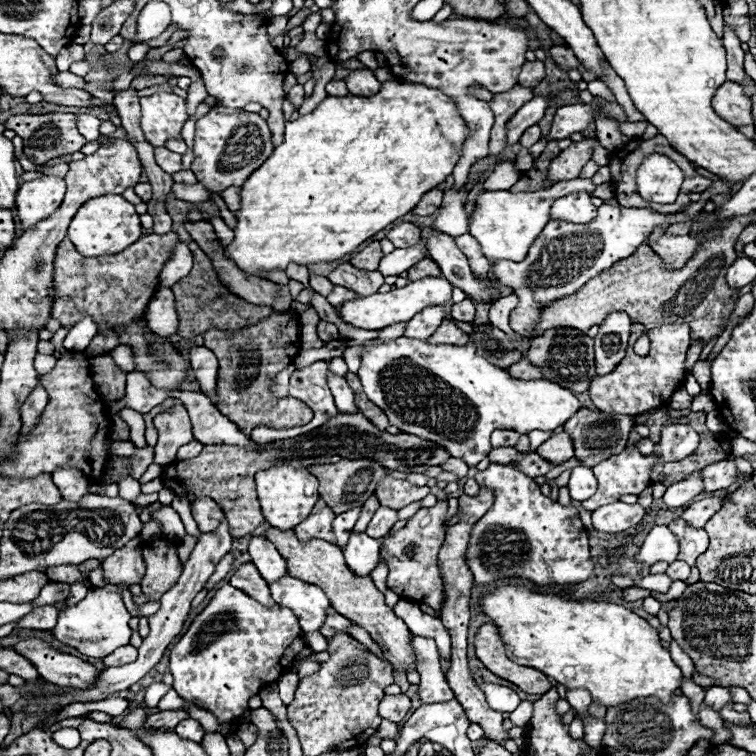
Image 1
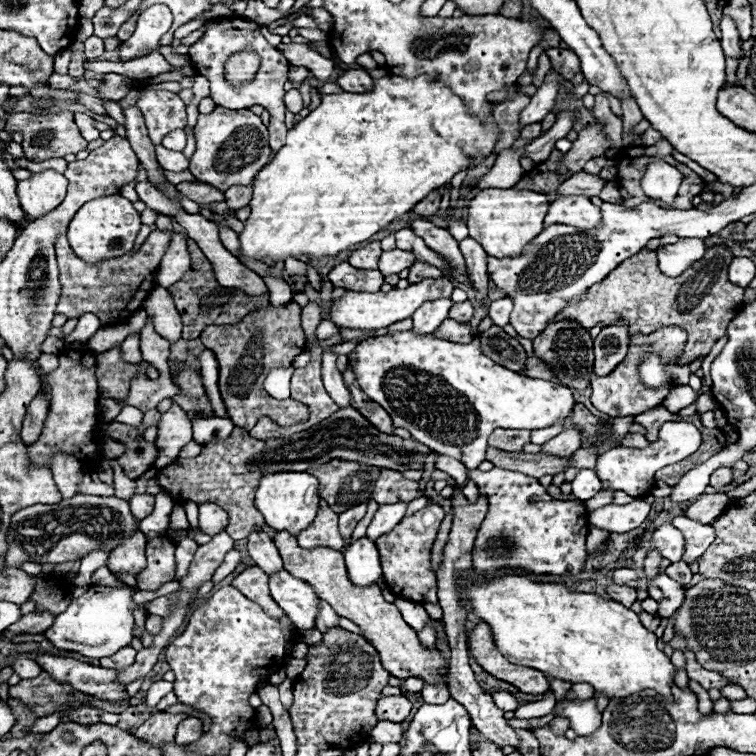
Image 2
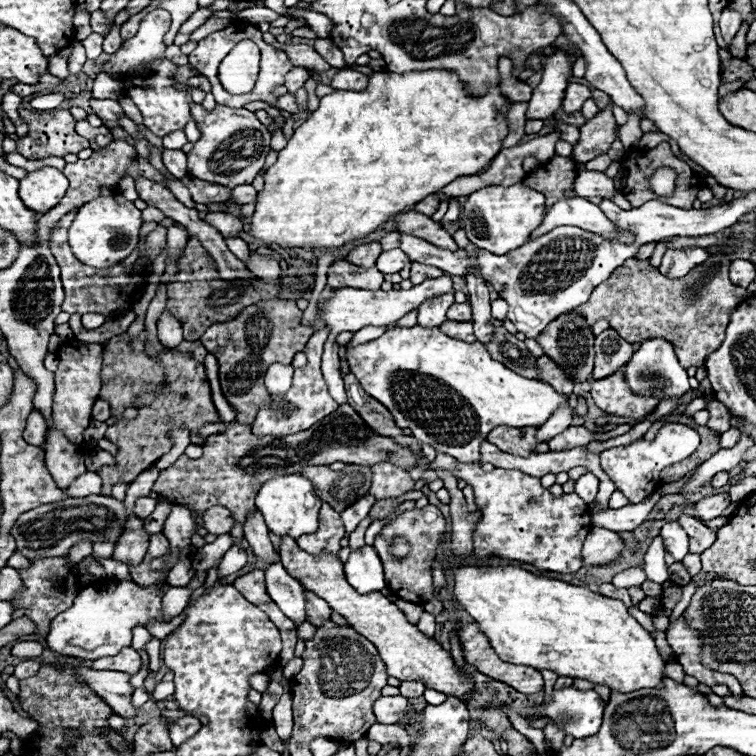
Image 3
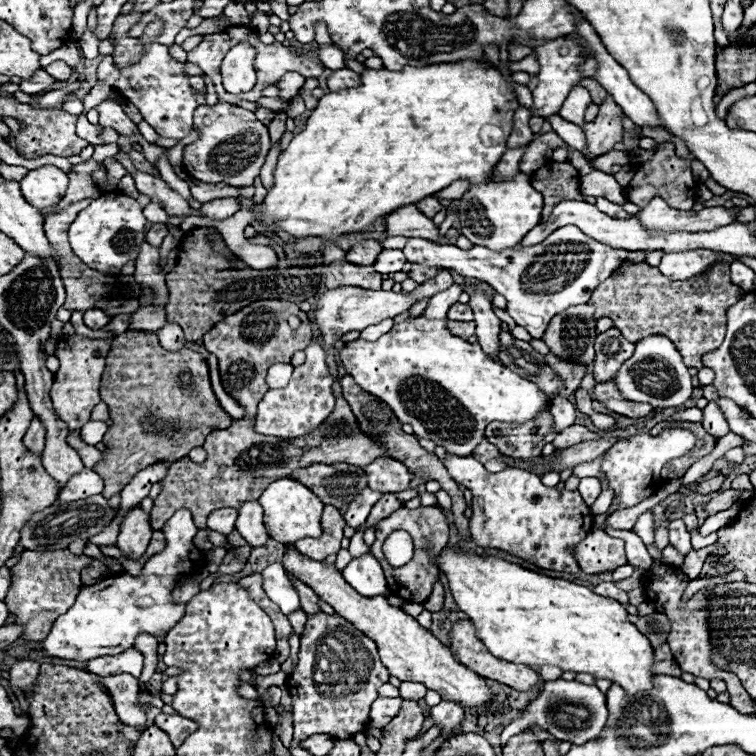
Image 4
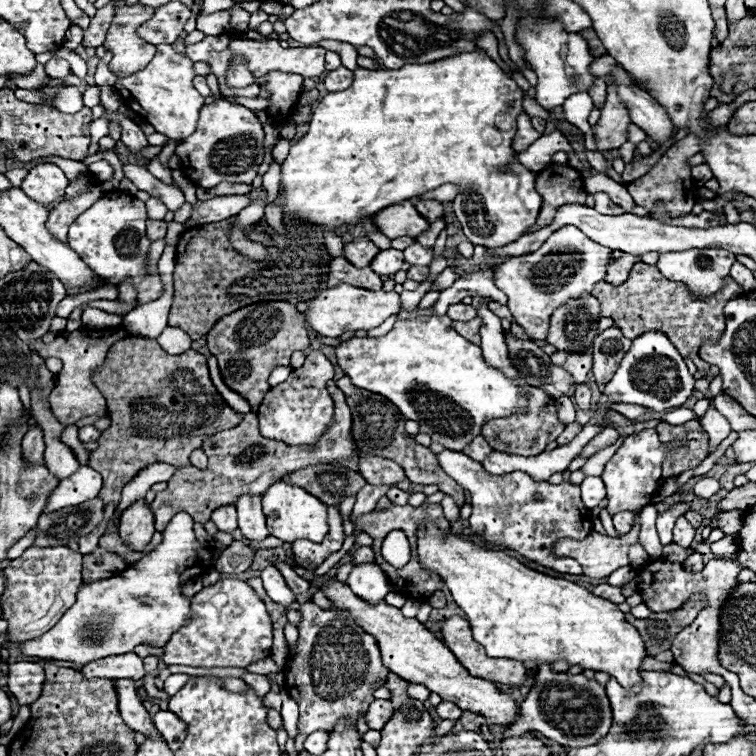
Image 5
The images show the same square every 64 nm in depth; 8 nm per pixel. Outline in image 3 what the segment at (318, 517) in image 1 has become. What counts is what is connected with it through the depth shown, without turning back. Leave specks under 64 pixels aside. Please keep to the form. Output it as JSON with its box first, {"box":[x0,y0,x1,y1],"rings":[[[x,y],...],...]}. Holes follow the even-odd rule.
{"box":[296,504,344,552],"rings":[[[322,504],[320,508],[320,518],[318,518],[318,532],[314,534],[304,534],[300,536],[296,542],[304,552],[338,552],[340,540],[344,538],[344,528],[342,528],[342,520],[340,514],[330,506],[330,504]]]}

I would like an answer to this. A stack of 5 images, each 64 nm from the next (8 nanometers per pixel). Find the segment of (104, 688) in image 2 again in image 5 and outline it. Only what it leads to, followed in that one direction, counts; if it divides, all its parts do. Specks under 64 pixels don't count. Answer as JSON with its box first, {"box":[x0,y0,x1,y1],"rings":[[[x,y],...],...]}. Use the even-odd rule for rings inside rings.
{"box":[116,678,160,740],"rings":[[[120,678],[120,680],[116,680],[116,688],[118,688],[118,700],[120,700],[120,714],[122,714],[124,722],[132,730],[142,732],[146,738],[152,738],[152,740],[160,738],[160,732],[154,728],[148,710],[144,708],[144,704],[138,700],[138,696],[134,692],[134,682]]]}

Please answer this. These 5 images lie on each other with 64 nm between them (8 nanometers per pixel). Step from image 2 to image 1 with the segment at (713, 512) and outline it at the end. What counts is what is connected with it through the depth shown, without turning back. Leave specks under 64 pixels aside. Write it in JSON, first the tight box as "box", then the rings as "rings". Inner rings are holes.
{"box":[682,496,724,528],"rings":[[[706,496],[698,502],[692,502],[684,512],[682,518],[696,528],[704,528],[704,524],[710,520],[710,516],[714,516],[714,512],[720,508],[724,496]]]}

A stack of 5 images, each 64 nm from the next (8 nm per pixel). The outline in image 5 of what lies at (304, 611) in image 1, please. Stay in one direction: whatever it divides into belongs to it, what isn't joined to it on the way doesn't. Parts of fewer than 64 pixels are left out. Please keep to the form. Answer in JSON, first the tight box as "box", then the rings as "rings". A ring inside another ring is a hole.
{"box":[260,566,296,606],"rings":[[[274,566],[264,568],[262,574],[260,574],[260,578],[262,578],[262,582],[264,582],[264,588],[266,588],[268,596],[270,596],[274,602],[278,602],[278,604],[282,604],[282,606],[288,606],[288,604],[292,604],[292,602],[296,600],[294,594],[292,594],[292,590],[286,586],[282,574],[280,574]]]}

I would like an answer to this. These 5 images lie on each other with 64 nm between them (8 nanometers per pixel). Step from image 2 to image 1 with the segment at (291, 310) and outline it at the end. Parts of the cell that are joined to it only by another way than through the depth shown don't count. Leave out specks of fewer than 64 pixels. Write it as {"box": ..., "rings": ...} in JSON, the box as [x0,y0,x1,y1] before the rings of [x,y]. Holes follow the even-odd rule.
{"box":[204,310,312,436],"rings":[[[296,310],[274,312],[250,324],[238,332],[226,332],[218,328],[210,328],[204,332],[204,346],[210,348],[218,362],[218,410],[228,416],[246,436],[250,436],[252,428],[258,424],[268,424],[272,428],[294,428],[308,424],[312,420],[312,410],[294,398],[274,398],[268,390],[270,378],[278,374],[282,368],[292,364],[294,356],[300,352],[300,330],[298,330],[298,314]]]}

